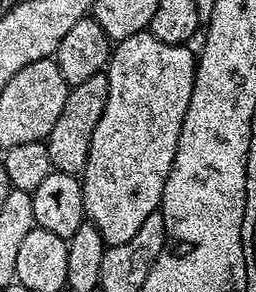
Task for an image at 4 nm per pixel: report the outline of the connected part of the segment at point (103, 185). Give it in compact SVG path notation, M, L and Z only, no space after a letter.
M149 30L132 34L132 38L124 38L113 45L110 63L105 69L108 78L108 106L104 106L104 114L100 114L100 122L96 122L96 130L92 133L92 146L88 146L88 162L80 174L86 220L94 224L106 246L120 246L128 242L128 238L136 238L136 230L144 226L144 218L148 218L148 214L159 211L164 194L164 182L176 158L176 142L180 142L180 126L184 126L184 114L188 114L188 98L192 98L196 56L193 51L190 53L190 50L185 44L160 42L160 38L156 38Z

